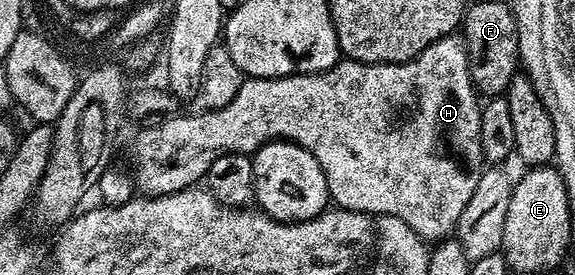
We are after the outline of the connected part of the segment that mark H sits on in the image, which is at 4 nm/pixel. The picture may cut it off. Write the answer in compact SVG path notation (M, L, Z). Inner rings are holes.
M458 36L442 37L437 43L433 43L425 51L421 51L411 61L401 61L394 65L368 65L365 61L340 60L332 69L326 69L323 73L294 73L292 77L252 77L244 80L241 91L225 107L210 111L198 111L188 117L171 115L161 123L159 127L139 129L136 132L135 142L131 145L131 165L135 168L133 182L140 194L148 197L160 197L165 193L176 193L181 189L190 189L196 183L202 182L207 176L213 159L230 153L246 153L254 155L262 145L268 145L271 141L291 141L300 145L305 151L317 159L321 171L325 171L327 191L330 200L338 208L348 209L354 213L368 215L382 215L396 217L401 223L409 223L418 237L428 243L438 243L450 238L456 232L461 211L465 211L465 203L469 203L478 180L485 170L483 152L481 151L481 108L480 98L475 92L475 84L471 82L469 75L469 63L467 62L467 49Z

